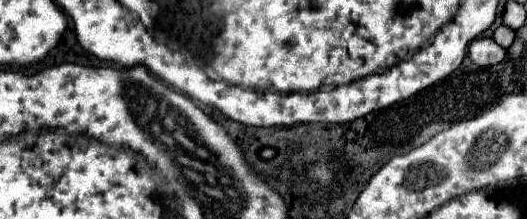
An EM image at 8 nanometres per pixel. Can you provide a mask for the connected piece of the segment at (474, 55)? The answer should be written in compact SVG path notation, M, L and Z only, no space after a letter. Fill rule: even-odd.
M477 38L469 46L469 58L479 68L489 68L505 58L505 50L493 38Z

